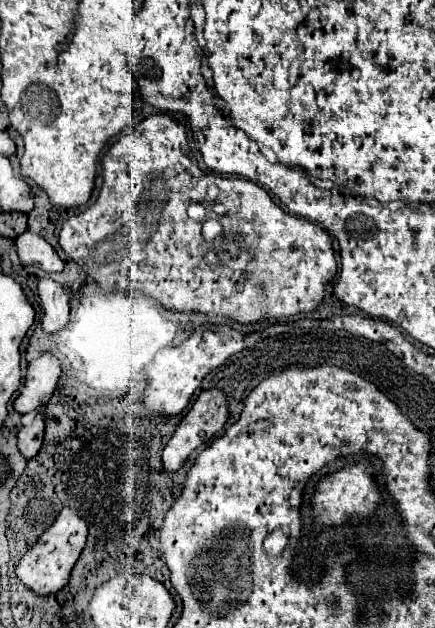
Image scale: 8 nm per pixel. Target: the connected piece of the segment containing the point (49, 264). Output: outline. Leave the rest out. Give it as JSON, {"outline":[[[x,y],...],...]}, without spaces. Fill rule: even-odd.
{"outline":[[[32,232],[20,234],[16,238],[16,250],[18,250],[18,258],[24,266],[40,268],[46,274],[62,272],[64,262],[58,258],[54,248],[38,234],[32,234]]]}

